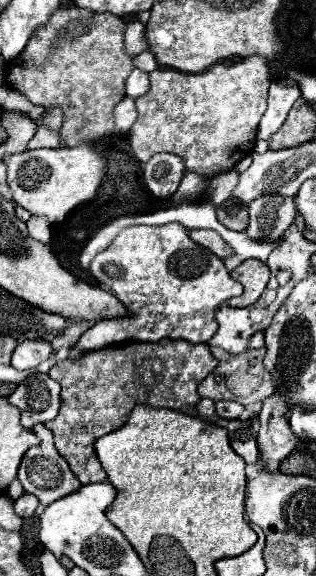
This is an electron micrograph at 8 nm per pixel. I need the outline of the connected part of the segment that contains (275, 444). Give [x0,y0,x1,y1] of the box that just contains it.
[256,395,300,473]

